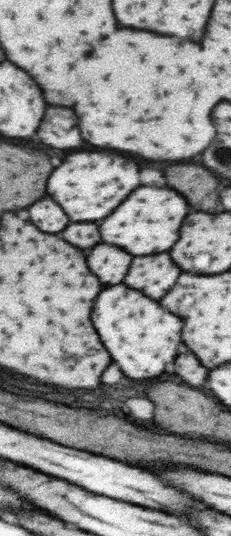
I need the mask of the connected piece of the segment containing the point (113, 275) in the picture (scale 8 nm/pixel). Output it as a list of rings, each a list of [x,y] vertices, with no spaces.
[[[97,244],[87,254],[87,264],[91,264],[91,272],[103,280],[103,284],[113,286],[119,284],[129,268],[131,256],[115,246]]]

